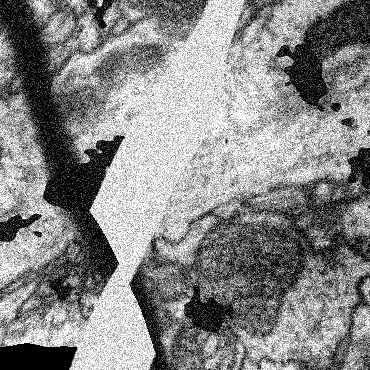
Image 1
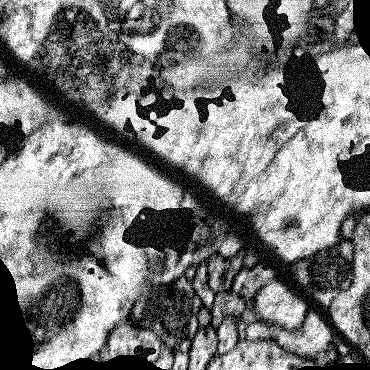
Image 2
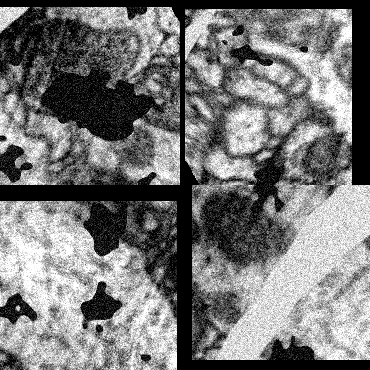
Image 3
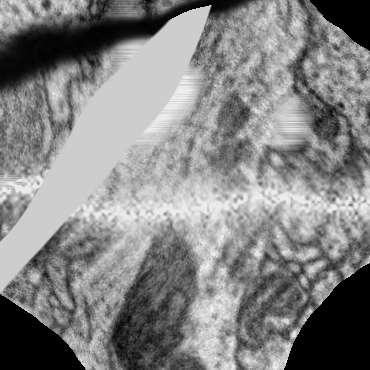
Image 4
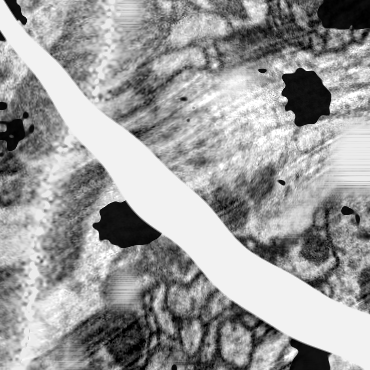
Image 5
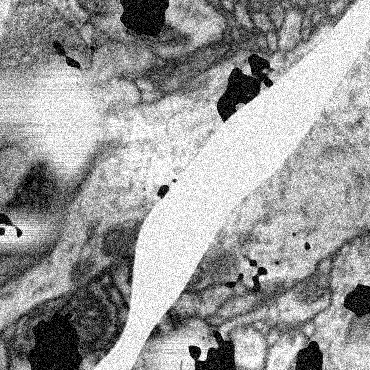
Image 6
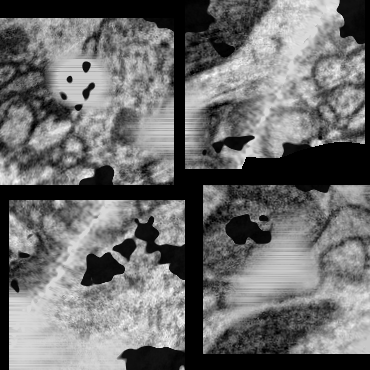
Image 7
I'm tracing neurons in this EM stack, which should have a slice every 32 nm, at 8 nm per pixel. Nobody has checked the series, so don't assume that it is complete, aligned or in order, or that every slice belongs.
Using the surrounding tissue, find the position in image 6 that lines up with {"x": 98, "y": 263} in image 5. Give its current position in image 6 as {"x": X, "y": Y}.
{"x": 68, "y": 248}

